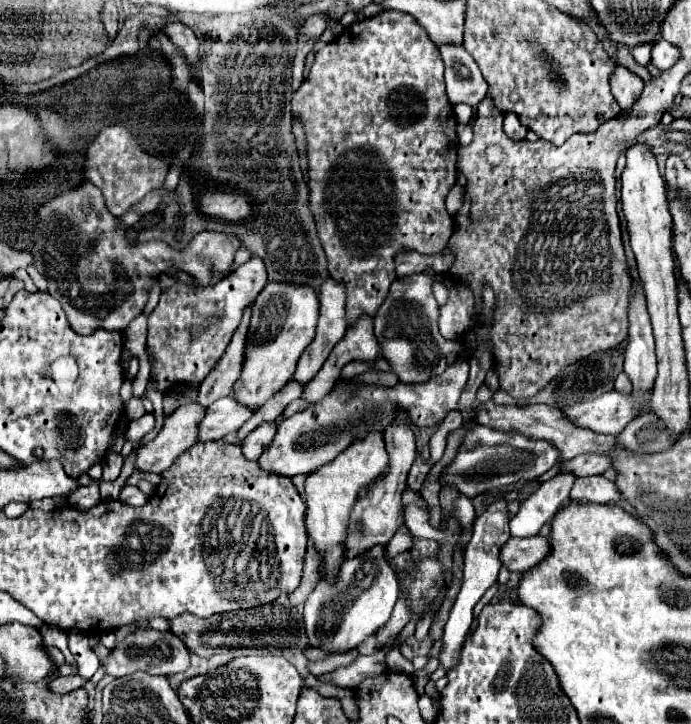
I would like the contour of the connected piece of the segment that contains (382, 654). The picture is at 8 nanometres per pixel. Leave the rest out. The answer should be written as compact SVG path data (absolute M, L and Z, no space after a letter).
M392 640L388 646L384 646L382 650L374 652L372 656L358 656L350 666L336 668L331 672L317 676L318 680L340 686L340 688L354 688L358 686L368 674L380 672L386 668L386 654L388 650L394 646L396 640Z

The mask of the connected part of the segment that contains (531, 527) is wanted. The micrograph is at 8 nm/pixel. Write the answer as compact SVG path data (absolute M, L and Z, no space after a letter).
M558 474L552 480L544 482L530 498L526 498L520 504L518 514L510 520L510 534L512 536L536 536L538 530L548 520L552 520L560 504L568 500L572 484L574 484L572 474Z

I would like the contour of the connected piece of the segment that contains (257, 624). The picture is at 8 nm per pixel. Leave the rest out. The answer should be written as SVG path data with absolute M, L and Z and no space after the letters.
M278 598L272 604L264 604L264 606L256 606L248 610L236 610L228 614L218 614L210 618L182 614L170 620L170 632L178 636L180 640L184 640L184 644L190 648L192 654L198 654L204 658L218 654L218 652L226 652L226 650L236 650L240 652L240 656L264 654L264 650L278 654L278 656L284 656L288 650L296 650L304 654L308 646L308 640L306 640L308 636L302 628L304 626L302 616L296 608L292 608L286 602L288 602L286 598Z

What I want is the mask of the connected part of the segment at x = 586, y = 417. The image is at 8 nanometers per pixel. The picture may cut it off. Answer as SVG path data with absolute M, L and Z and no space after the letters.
M616 390L604 392L596 400L588 400L584 404L568 404L568 408L560 408L568 420L572 420L578 428L588 428L600 434L620 434L630 420L636 418L640 408L634 404L632 394L620 394Z

